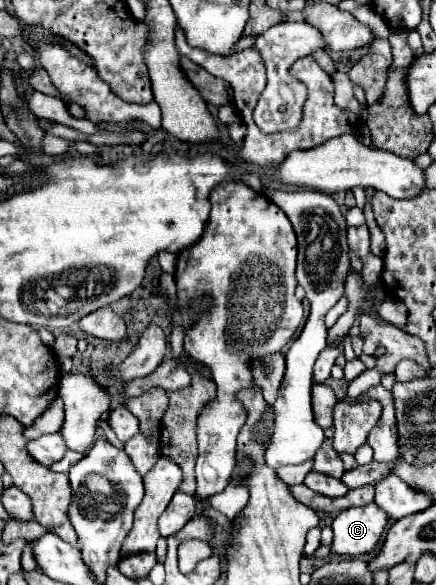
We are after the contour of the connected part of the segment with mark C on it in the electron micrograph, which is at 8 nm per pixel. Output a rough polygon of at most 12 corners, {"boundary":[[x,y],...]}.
{"boundary":[[376,504],[348,508],[334,522],[332,550],[370,554],[388,514]]}

